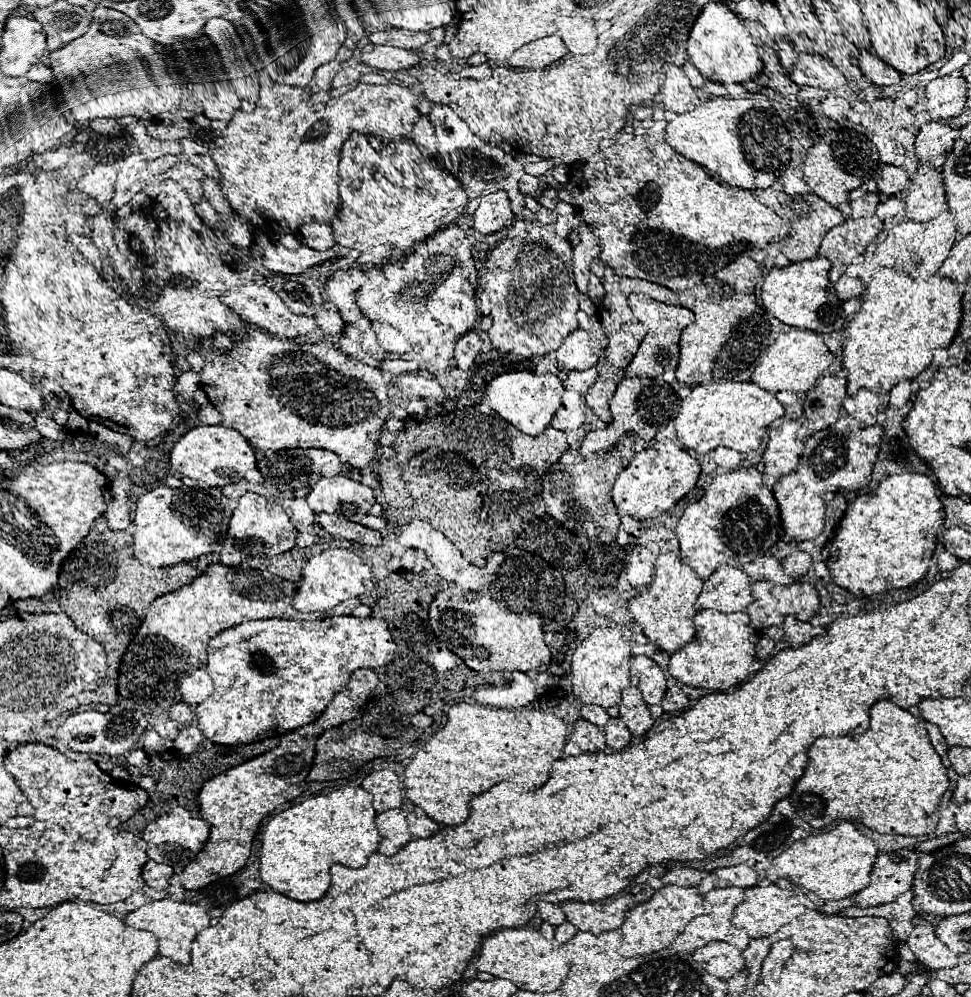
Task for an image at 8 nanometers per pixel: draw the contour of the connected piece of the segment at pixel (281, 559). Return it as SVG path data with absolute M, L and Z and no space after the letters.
M317 542L311 548L293 548L291 552L275 556L275 574L293 584L299 584L301 570L303 570L303 564L307 562L307 558L311 558L315 552L319 552L323 548L325 546L321 546L321 542Z

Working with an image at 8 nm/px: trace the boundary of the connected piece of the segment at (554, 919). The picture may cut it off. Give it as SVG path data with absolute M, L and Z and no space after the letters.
M539 902L539 912L543 916L543 920L551 922L553 926L561 926L567 922L563 910L559 904L553 904L553 902Z

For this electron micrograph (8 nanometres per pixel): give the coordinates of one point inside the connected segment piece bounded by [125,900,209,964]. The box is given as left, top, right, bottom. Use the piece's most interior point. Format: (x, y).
(174, 924)

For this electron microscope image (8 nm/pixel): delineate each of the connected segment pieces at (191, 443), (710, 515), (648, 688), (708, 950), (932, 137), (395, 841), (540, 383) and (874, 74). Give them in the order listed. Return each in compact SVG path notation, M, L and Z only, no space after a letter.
M199 424L195 428L191 428L173 446L169 462L177 474L189 476L201 484L207 484L213 488L224 488L225 484L231 484L227 487L224 496L235 498L236 507L239 498L245 492L255 492L255 488L263 484L263 475L257 468L257 459L251 444L237 430L221 426L221 424L217 424L217 426Z
M737 468L713 476L707 492L685 508L675 532L683 562L705 580L725 564L741 566L755 560L757 552L769 552L777 544L781 516L777 516L773 490L763 484L763 474L757 468Z
M633 656L631 672L639 678L639 690L647 704L661 704L667 692L667 676L657 666L657 662L649 656Z
M711 942L695 950L693 956L703 964L703 970L719 978L731 978L745 968L741 950L729 942Z
M927 120L915 132L913 150L921 162L939 168L943 164L945 152L953 146L953 142L955 142L953 126L949 126L943 120Z
M399 808L377 814L375 822L377 822L377 828L379 828L381 836L383 836L379 852L383 852L387 856L397 854L407 842L413 840L413 834L409 832L407 814L403 810L399 810Z
M513 370L503 376L497 376L489 388L487 388L487 402L489 406L509 424L513 424L519 432L537 436L545 430L549 424L551 416L555 414L559 406L559 396L561 396L561 382L553 374L535 374L529 370Z
M861 56L859 68L865 78L871 80L873 84L881 86L893 86L900 81L900 74L893 70L889 64L885 64L877 56Z

